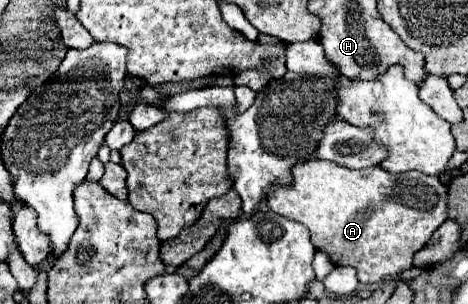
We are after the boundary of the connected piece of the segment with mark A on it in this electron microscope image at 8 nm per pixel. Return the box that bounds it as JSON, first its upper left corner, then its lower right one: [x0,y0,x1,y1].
[267,159,447,283]

